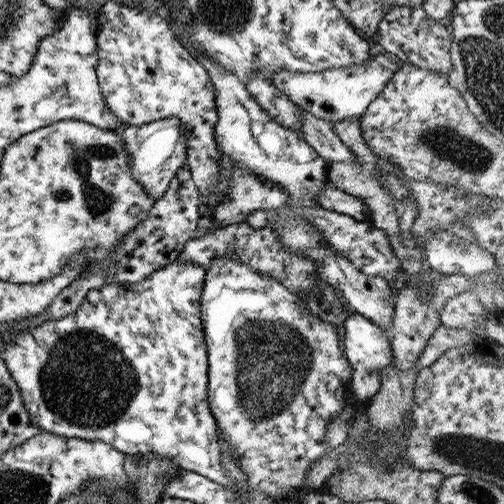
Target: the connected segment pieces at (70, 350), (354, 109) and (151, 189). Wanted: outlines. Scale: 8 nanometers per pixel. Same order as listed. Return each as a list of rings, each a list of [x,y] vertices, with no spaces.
[[[177,259],[172,263],[158,269],[156,273],[138,283],[120,283],[116,285],[103,285],[100,289],[90,290],[83,299],[78,311],[60,318],[51,320],[32,328],[24,330],[14,338],[14,344],[7,344],[1,350],[1,357],[10,373],[16,381],[22,403],[26,409],[30,422],[39,426],[45,432],[51,432],[66,438],[81,438],[82,440],[102,439],[110,443],[116,450],[123,452],[126,456],[136,454],[156,453],[169,458],[183,470],[190,470],[209,478],[212,482],[221,484],[230,493],[237,492],[235,482],[227,475],[221,463],[221,446],[214,417],[208,409],[207,386],[208,386],[208,355],[204,339],[204,327],[202,327],[201,300],[202,288],[208,275],[207,269],[202,269],[196,263],[180,263]]]
[[[377,50],[369,56],[366,66],[350,66],[322,72],[302,73],[280,70],[272,78],[273,85],[281,90],[294,104],[306,109],[318,118],[340,122],[345,118],[363,116],[368,105],[378,98],[386,83],[398,72],[400,63],[384,51]]]
[[[166,117],[140,126],[125,123],[114,130],[125,142],[134,178],[154,200],[164,194],[174,175],[186,163],[186,131],[187,128],[176,117]]]

